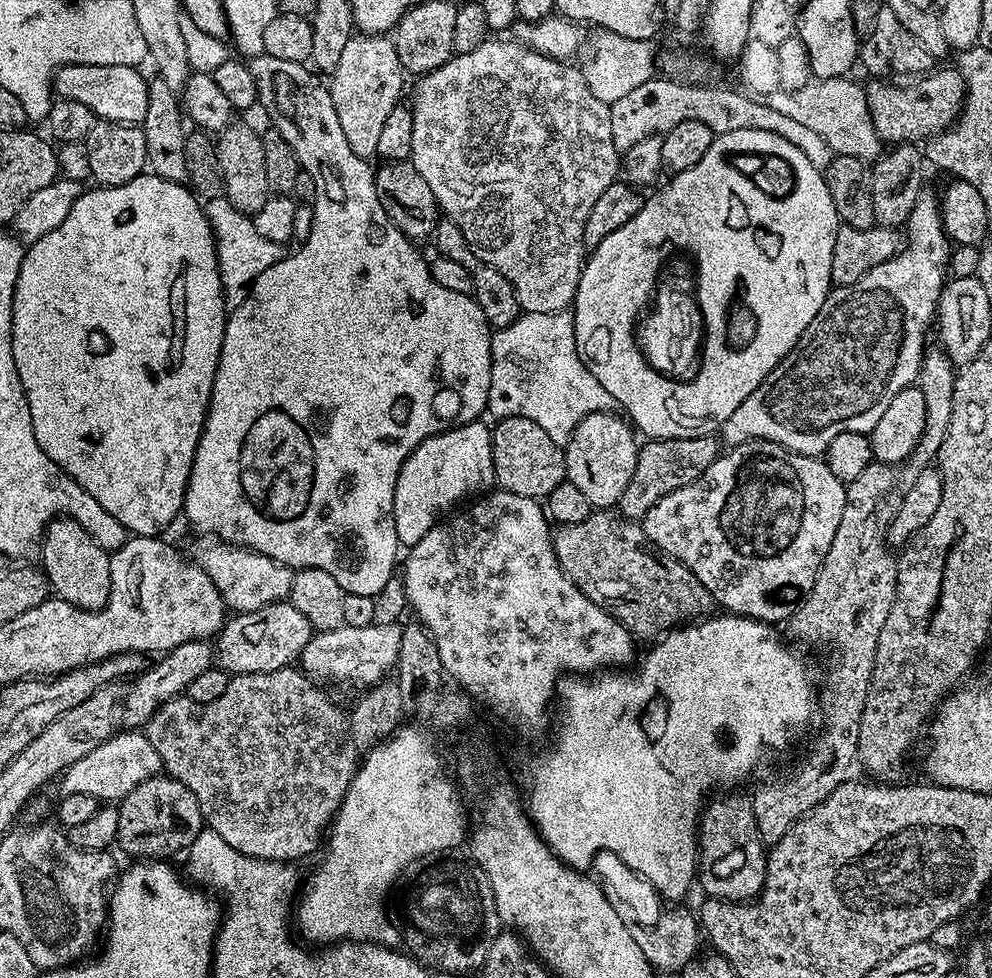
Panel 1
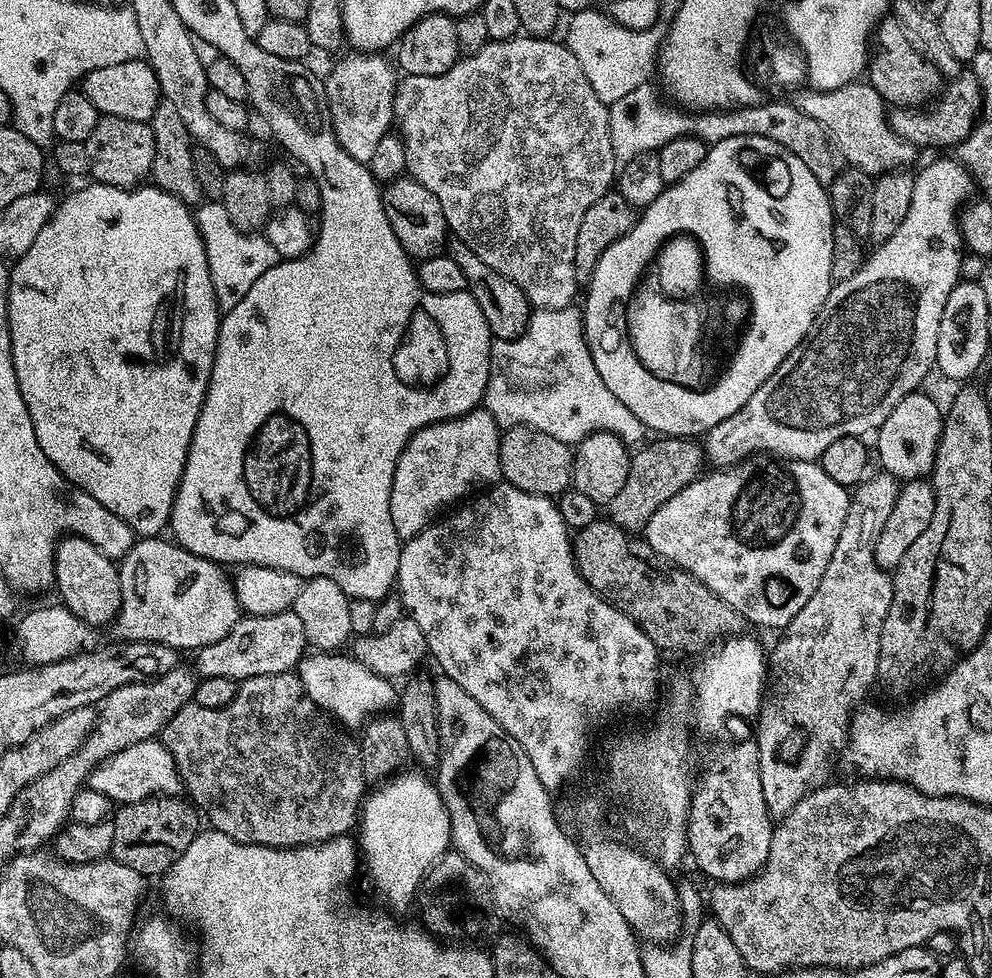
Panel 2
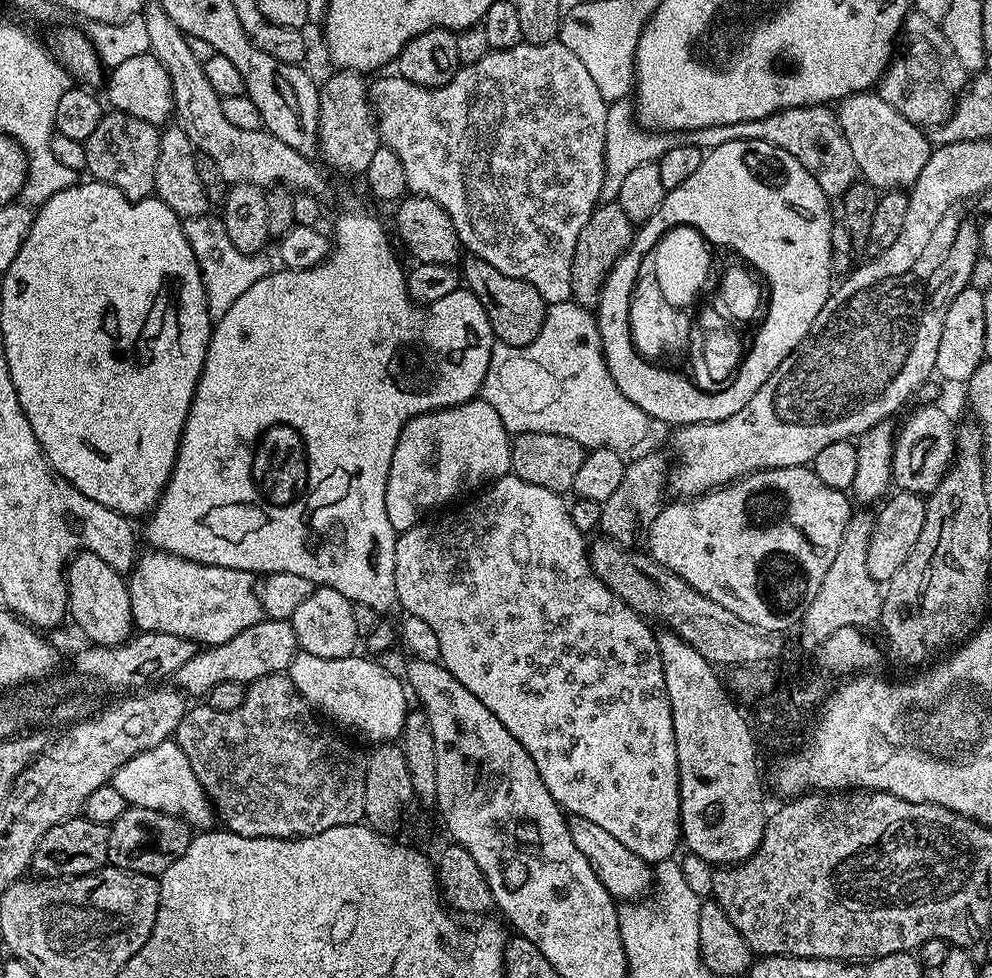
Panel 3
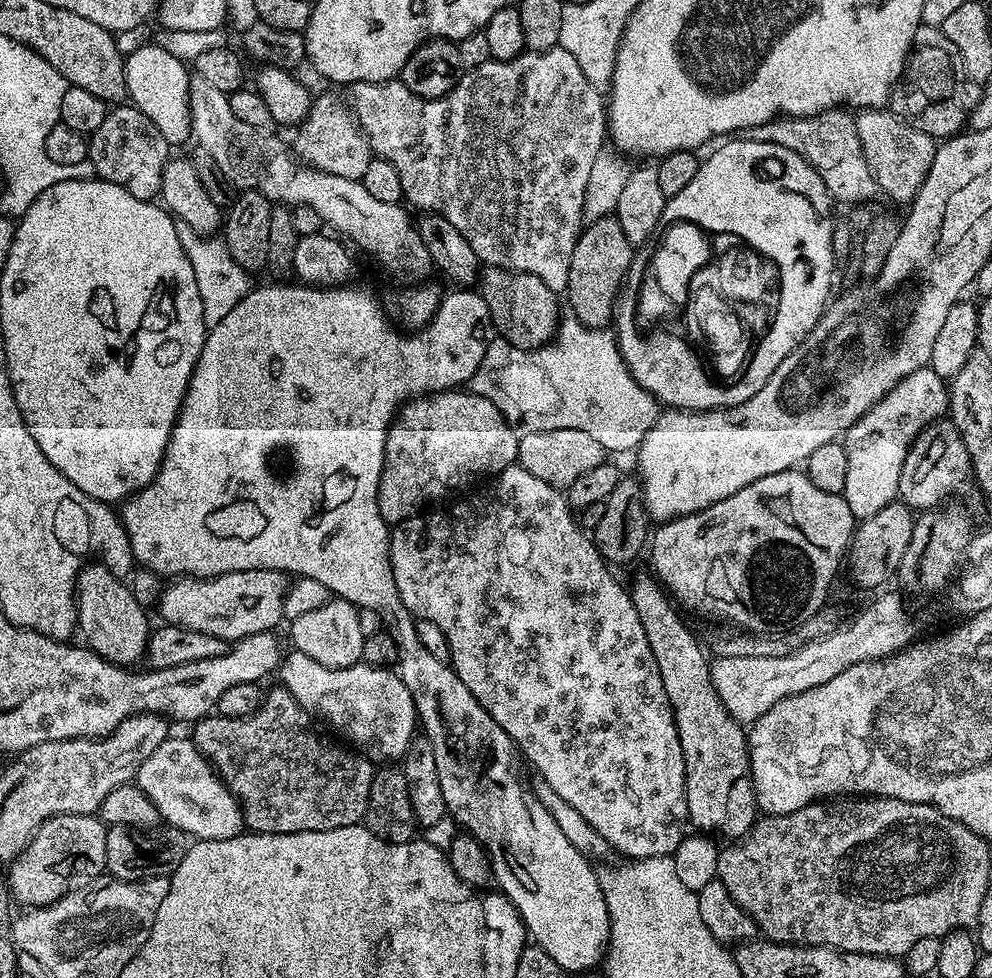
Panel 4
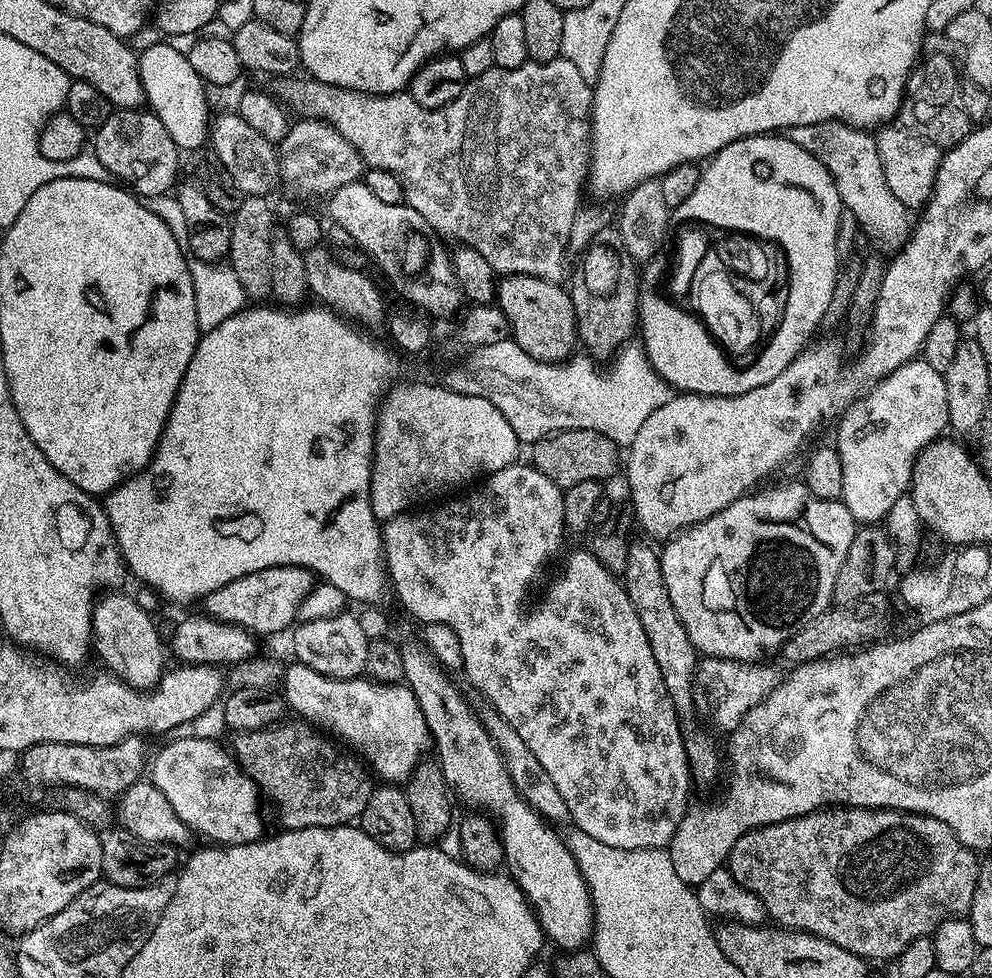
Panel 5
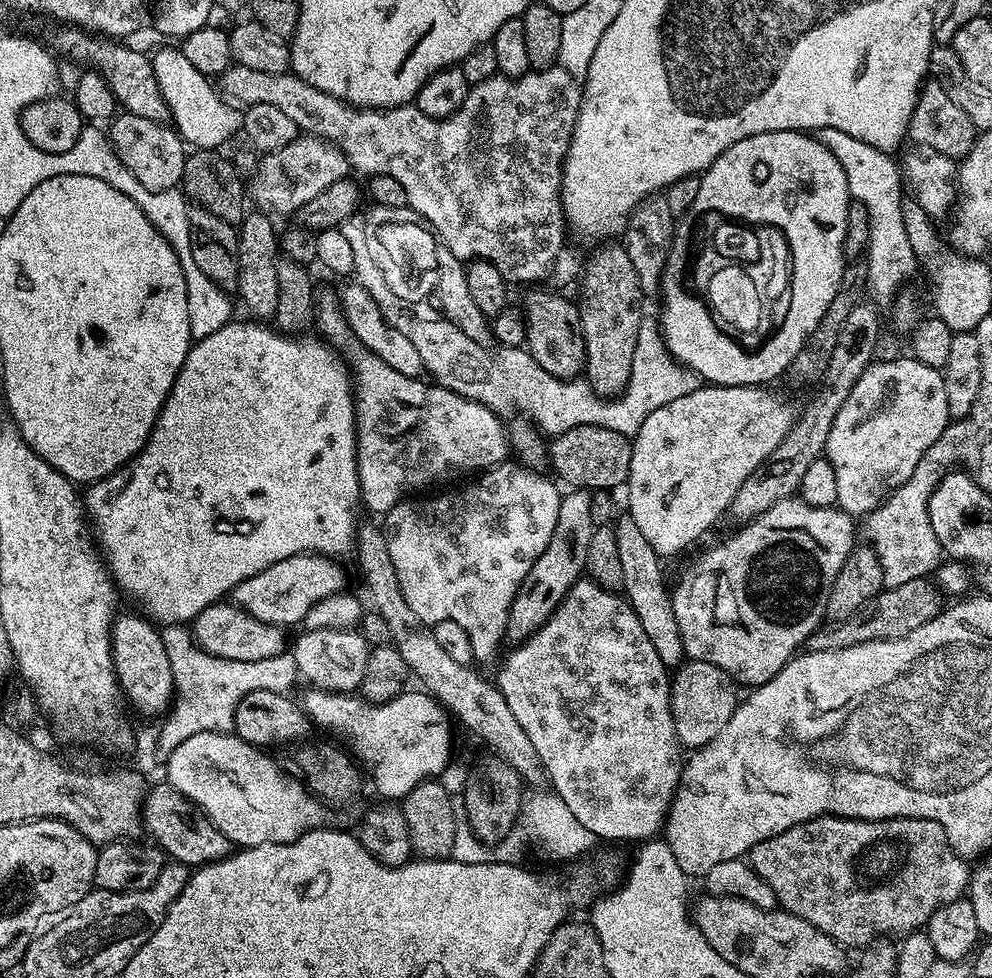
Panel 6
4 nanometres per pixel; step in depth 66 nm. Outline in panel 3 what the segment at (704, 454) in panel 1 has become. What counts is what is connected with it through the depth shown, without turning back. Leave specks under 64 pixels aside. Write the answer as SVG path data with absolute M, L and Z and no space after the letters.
M648 452L637 460L629 459L624 465L622 482L614 489L610 498L602 501L602 518L599 531L607 539L615 540L625 546L635 545L635 540L641 539L642 534L648 533L654 518L662 507L662 490L665 491L670 471L670 460L660 452Z

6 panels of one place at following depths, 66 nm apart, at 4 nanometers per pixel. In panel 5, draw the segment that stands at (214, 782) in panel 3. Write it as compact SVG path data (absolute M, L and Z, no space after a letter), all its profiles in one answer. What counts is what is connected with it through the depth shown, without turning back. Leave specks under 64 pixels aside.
M285 718L279 724L271 724L270 727L257 732L241 732L235 739L230 748L236 763L256 783L261 793L267 799L269 796L280 807L280 820L284 823L281 825L285 829L336 828L340 824L359 821L374 789L373 773L363 760L345 750L339 743L326 738L323 731L317 730L308 721Z

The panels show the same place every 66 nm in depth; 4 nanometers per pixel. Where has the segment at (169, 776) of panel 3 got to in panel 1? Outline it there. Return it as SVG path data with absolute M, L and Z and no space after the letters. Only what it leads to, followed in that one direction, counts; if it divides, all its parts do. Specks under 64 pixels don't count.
M120 730L104 740L86 758L78 758L59 777L59 791L63 794L90 794L97 802L119 802L134 786L146 782L161 771L162 765L154 746L140 730Z

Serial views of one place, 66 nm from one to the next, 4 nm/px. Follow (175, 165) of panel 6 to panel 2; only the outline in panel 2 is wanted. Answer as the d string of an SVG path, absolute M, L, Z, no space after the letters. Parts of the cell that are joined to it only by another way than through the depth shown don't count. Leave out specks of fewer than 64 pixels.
M101 116L94 134L84 141L89 156L89 173L97 184L109 184L129 190L143 185L152 175L154 134L151 123L117 116Z

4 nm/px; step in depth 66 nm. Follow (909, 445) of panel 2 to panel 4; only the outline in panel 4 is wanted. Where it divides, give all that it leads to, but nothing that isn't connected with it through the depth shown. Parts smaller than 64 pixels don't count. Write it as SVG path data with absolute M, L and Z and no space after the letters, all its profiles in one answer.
M941 418L928 428L920 431L920 436L910 446L906 454L906 462L902 462L902 478L900 479L899 499L913 510L931 510L941 507L945 502L951 501L955 492L964 488L964 483L969 483L972 474L970 454L958 434L958 430L952 425L951 419Z

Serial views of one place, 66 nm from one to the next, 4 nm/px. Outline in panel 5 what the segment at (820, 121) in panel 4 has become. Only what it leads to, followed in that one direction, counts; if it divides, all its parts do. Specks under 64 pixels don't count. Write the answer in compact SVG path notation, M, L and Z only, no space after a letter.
M841 120L814 122L810 126L794 126L787 129L790 142L798 142L804 150L810 150L830 170L838 186L841 205L854 217L859 231L864 232L880 248L899 250L904 247L914 227L908 221L910 209L890 190L886 174L882 174L882 158L878 158L876 141L863 128L843 124Z

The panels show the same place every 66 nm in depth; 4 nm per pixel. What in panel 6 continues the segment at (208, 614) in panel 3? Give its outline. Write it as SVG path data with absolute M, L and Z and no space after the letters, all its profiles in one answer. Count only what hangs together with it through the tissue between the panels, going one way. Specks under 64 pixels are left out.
M303 552L290 558L282 558L282 562L274 562L274 566L266 566L262 574L254 574L254 578L246 578L246 582L232 589L231 599L242 610L254 614L262 622L270 622L281 626L299 625L303 621L306 610L314 606L322 598L330 598L330 594L345 591L344 572L331 556L318 556L314 552Z

